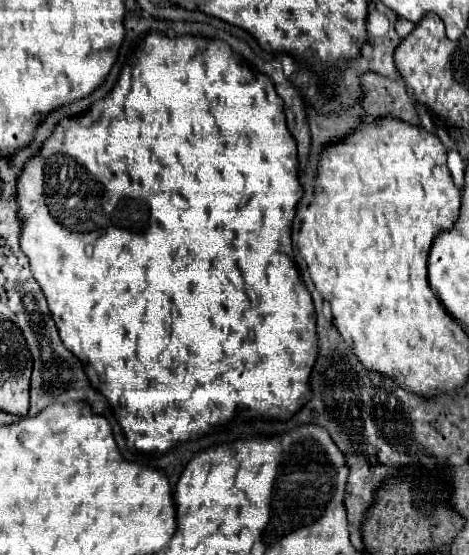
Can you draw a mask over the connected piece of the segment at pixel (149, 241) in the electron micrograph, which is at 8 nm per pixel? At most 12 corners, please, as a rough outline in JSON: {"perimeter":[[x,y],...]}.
{"perimeter":[[150,32],[18,178],[138,450],[310,400],[270,78]]}

